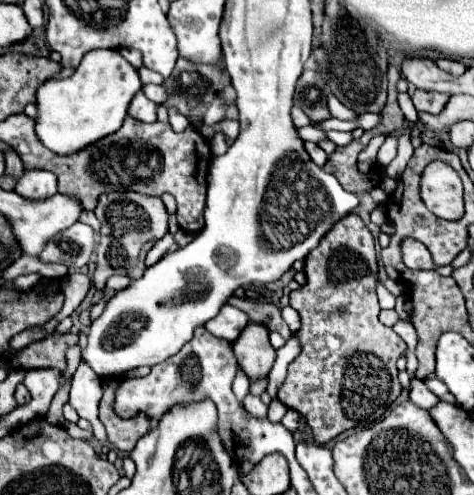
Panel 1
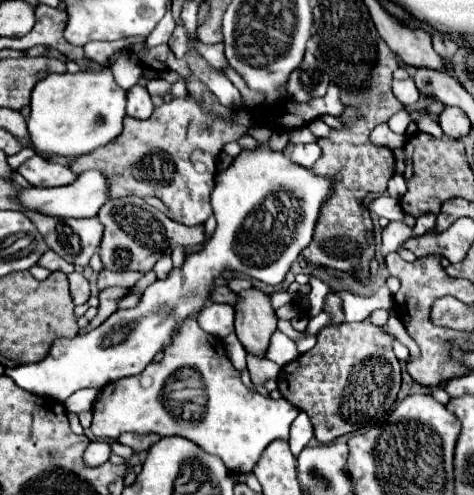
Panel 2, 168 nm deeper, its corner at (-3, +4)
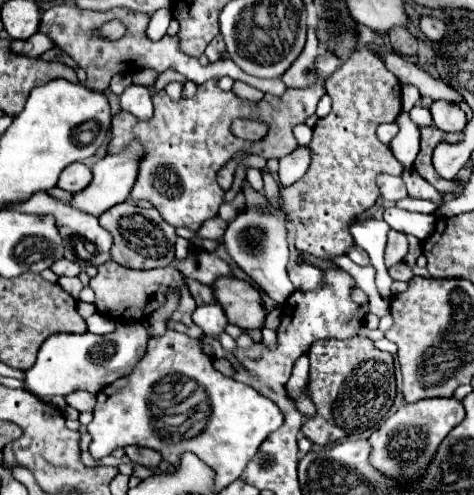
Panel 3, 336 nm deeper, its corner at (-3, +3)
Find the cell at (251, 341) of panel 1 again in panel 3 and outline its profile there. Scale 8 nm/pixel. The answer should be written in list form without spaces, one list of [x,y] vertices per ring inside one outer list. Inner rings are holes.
[[[234,276],[216,278],[214,286],[214,300],[224,308],[228,322],[240,326],[242,330],[262,328],[264,326],[264,304],[260,292],[244,280]]]

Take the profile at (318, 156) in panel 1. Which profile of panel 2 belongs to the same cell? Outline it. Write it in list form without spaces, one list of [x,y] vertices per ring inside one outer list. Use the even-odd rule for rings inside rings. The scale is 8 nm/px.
[[[298,143],[292,147],[292,161],[296,161],[298,165],[304,165],[304,167],[312,167],[322,155],[322,149],[318,147],[318,143]]]

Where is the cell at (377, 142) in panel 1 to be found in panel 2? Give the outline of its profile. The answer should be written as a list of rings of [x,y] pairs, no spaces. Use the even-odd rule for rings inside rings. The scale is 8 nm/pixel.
[[[386,123],[378,125],[372,133],[370,133],[370,141],[374,145],[380,145],[380,147],[388,147],[388,149],[396,149],[396,147],[402,147],[404,145],[404,135],[396,135],[388,129]]]

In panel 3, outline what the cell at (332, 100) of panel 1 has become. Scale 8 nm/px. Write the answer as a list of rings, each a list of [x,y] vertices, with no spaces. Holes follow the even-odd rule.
[[[324,50],[315,61],[318,78],[312,86],[298,90],[288,88],[282,96],[268,94],[260,102],[240,100],[234,92],[224,92],[222,88],[218,88],[216,78],[200,84],[198,92],[192,98],[180,98],[178,102],[170,100],[164,90],[156,92],[156,110],[150,120],[138,120],[130,112],[118,112],[112,118],[112,132],[116,134],[120,132],[118,128],[122,128],[124,134],[120,138],[112,138],[108,152],[120,152],[128,146],[130,140],[136,138],[144,142],[148,154],[144,156],[144,162],[140,162],[140,180],[136,180],[130,196],[134,200],[148,200],[172,226],[200,230],[202,222],[214,218],[220,204],[224,202],[224,190],[216,182],[218,170],[224,168],[226,162],[236,158],[238,154],[258,154],[270,160],[284,158],[294,152],[298,144],[294,142],[292,126],[304,122],[310,114],[316,112],[316,104],[324,92],[324,80],[328,72],[336,71],[340,64],[342,60],[336,54]],[[234,118],[262,120],[270,126],[270,132],[262,142],[244,142],[230,130]]]

